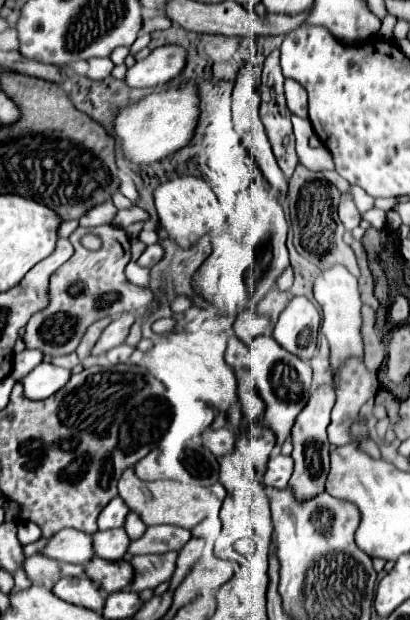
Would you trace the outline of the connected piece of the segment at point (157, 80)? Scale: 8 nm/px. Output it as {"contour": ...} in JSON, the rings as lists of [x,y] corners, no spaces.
{"contour":[[[177,44],[155,48],[145,60],[127,70],[125,82],[133,88],[155,88],[177,78],[187,64],[187,50]]]}

